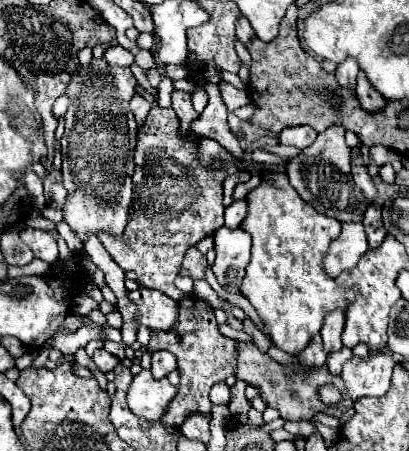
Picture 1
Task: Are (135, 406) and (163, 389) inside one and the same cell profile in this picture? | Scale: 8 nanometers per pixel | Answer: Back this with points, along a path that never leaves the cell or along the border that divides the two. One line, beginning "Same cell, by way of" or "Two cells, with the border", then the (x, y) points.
Same cell, by way of (149, 401)

